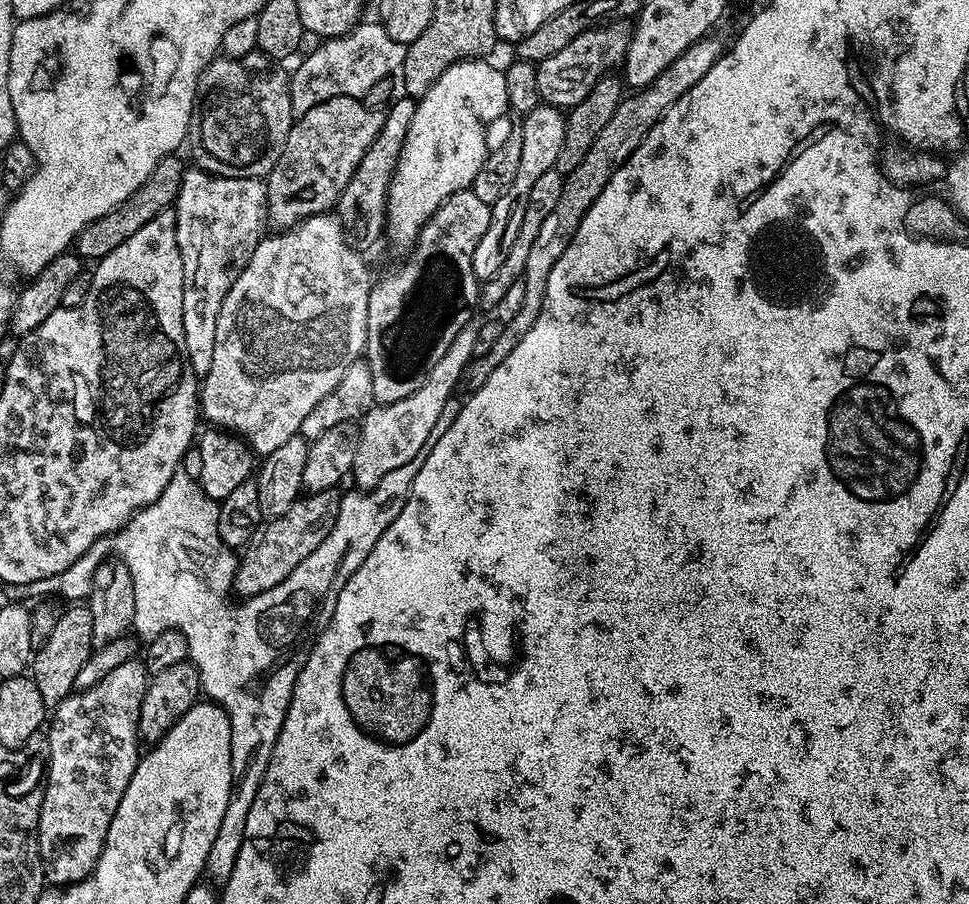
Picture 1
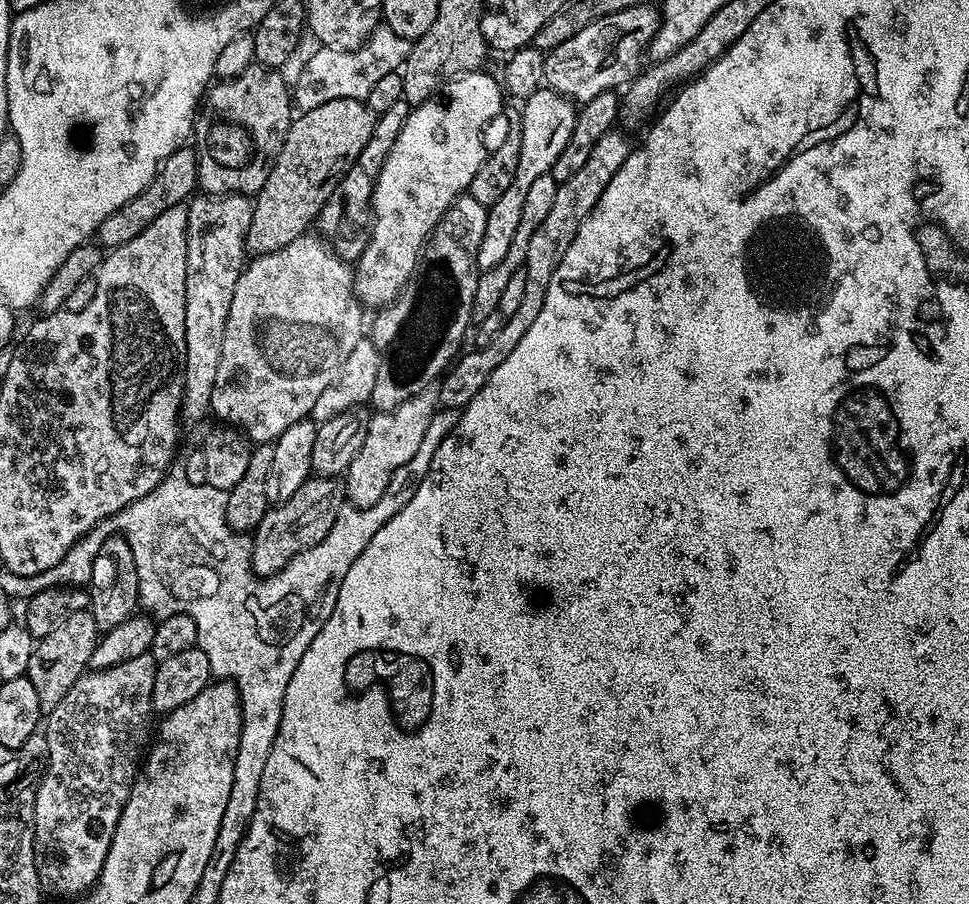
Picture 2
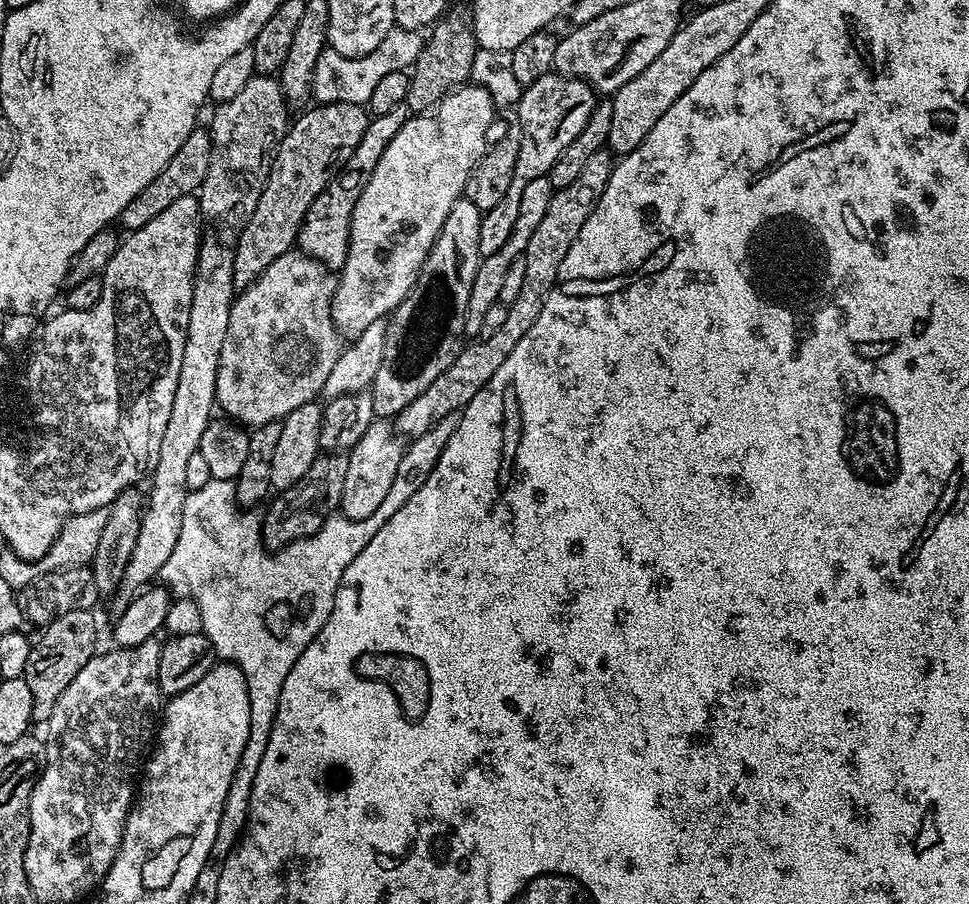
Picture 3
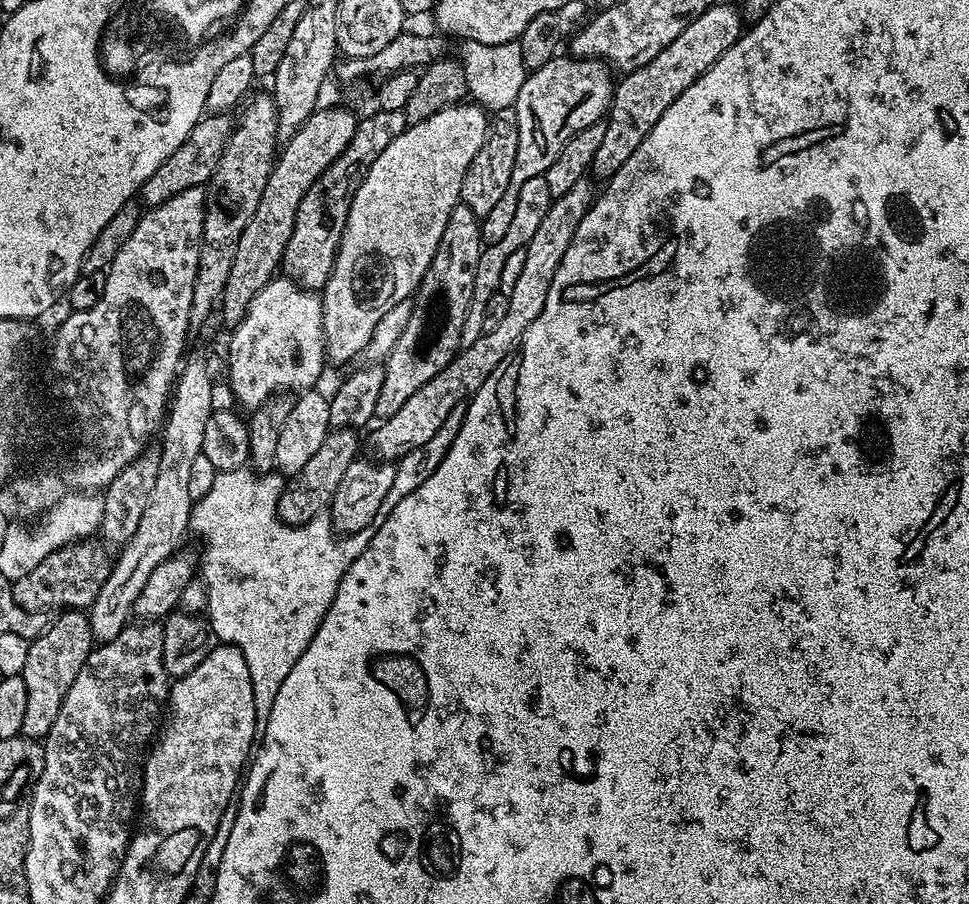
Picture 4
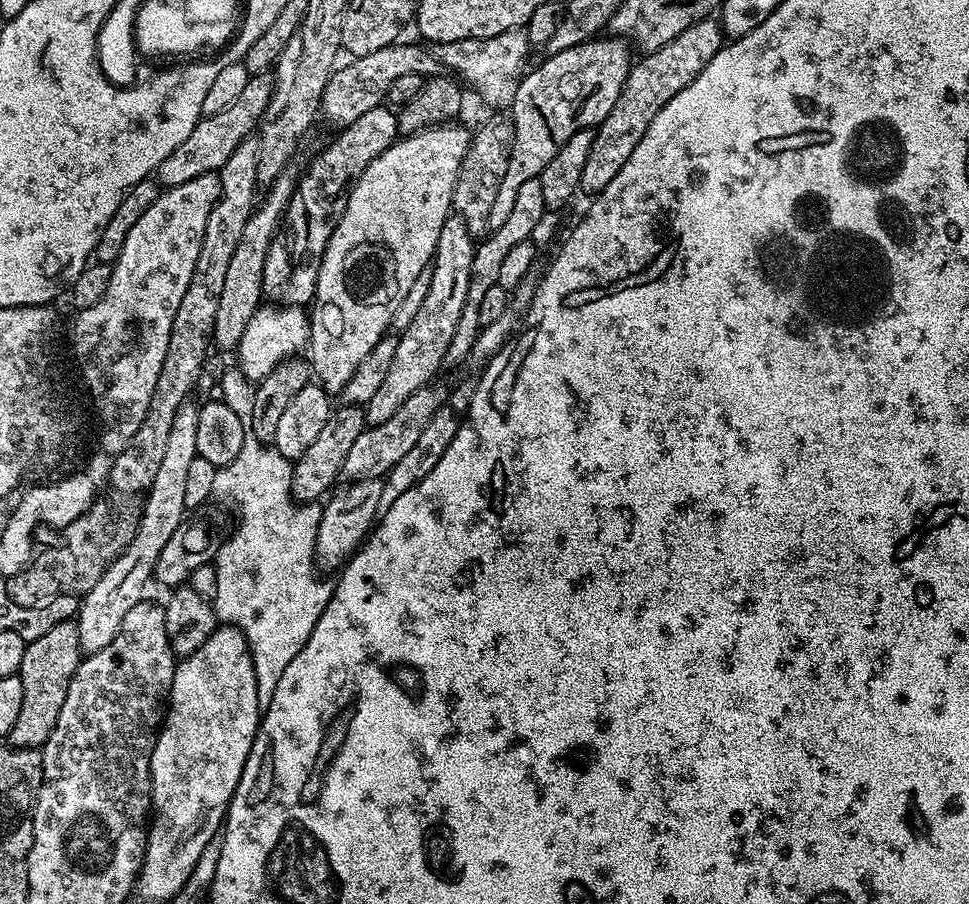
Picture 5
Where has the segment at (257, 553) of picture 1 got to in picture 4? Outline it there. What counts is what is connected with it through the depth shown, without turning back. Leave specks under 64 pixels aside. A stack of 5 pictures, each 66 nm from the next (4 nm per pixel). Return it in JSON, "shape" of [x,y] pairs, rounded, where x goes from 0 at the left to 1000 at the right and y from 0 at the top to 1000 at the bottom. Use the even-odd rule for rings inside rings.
{"shape":[[[343,473],[336,489],[328,493],[328,499],[321,504],[320,511],[316,511],[316,515],[312,515],[312,520],[294,534],[285,561],[285,567],[293,579],[302,582],[318,580],[320,573],[324,573],[342,559],[349,538],[353,538],[357,529],[357,519],[361,517],[361,511],[369,508],[370,500],[367,499],[372,496],[372,487],[367,482],[370,481],[364,475]]]}

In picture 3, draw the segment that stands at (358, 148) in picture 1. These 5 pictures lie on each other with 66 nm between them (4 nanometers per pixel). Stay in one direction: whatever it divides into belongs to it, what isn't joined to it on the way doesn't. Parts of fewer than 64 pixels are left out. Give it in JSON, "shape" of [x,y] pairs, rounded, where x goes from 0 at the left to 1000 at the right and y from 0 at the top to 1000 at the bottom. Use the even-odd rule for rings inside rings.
{"shape":[[[345,113],[344,115],[327,114],[319,124],[314,124],[310,129],[302,132],[297,138],[297,145],[293,147],[289,165],[285,168],[285,174],[281,180],[279,192],[275,197],[275,206],[270,210],[270,219],[266,219],[266,228],[262,228],[262,232],[256,238],[255,243],[252,244],[250,251],[247,253],[248,262],[244,265],[244,279],[238,280],[239,284],[239,312],[245,320],[251,321],[256,315],[261,314],[270,302],[275,299],[275,294],[279,294],[279,290],[283,290],[283,285],[291,285],[291,281],[302,278],[303,271],[307,269],[310,251],[316,241],[316,232],[320,232],[320,223],[324,223],[324,219],[328,219],[328,215],[332,215],[338,209],[338,204],[344,197],[358,183],[359,176],[365,170],[365,166],[374,157],[374,148],[378,148],[378,139],[382,132],[381,125],[378,123],[375,115],[358,115],[357,113]]]}

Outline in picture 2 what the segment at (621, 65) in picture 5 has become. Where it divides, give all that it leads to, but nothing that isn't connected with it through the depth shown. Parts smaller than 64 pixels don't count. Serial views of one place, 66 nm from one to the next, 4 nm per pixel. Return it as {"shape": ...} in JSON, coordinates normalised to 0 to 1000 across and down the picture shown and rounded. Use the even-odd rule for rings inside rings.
{"shape":[[[564,95],[556,97],[546,111],[540,112],[537,134],[539,135],[539,170],[535,170],[535,188],[530,201],[526,201],[526,210],[514,219],[504,230],[502,241],[502,259],[497,259],[497,272],[493,272],[491,295],[498,299],[518,290],[526,278],[526,268],[535,256],[535,246],[539,241],[539,223],[543,223],[543,215],[547,211],[547,201],[567,194],[584,157],[588,157],[588,148],[592,144],[592,135],[596,119],[584,106],[578,106]]]}

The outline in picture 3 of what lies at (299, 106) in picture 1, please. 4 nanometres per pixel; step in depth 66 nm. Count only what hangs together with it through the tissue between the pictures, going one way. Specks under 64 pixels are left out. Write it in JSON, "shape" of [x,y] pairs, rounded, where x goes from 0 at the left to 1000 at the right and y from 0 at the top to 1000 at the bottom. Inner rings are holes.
{"shape":[[[407,30],[398,38],[389,54],[375,61],[374,64],[357,64],[348,56],[336,53],[325,71],[321,105],[327,114],[332,115],[357,113],[379,116],[387,95],[392,87],[395,87],[395,83],[420,79],[429,71],[431,60],[438,54],[438,46],[439,41],[434,34]]]}

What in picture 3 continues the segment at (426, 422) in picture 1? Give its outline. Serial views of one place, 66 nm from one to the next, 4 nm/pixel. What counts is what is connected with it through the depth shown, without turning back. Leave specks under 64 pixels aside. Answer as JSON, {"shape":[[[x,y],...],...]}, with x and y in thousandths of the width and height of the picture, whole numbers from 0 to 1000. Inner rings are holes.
{"shape":[[[399,463],[385,465],[378,480],[374,480],[374,485],[369,485],[369,489],[358,501],[357,533],[350,560],[354,571],[362,575],[382,573],[382,569],[394,560],[398,546],[402,546],[407,524],[411,524],[411,511],[415,511],[418,494],[418,488],[410,481]]]}

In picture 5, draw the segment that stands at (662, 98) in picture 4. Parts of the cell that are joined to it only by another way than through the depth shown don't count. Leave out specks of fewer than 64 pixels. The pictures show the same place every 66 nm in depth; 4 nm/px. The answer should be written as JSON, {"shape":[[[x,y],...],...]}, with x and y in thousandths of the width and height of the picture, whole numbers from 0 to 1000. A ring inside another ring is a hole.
{"shape":[[[738,21],[721,22],[716,24],[716,29],[704,33],[700,42],[687,46],[687,51],[683,51],[678,58],[662,61],[653,70],[648,76],[642,104],[638,104],[638,113],[634,113],[630,126],[625,126],[622,135],[613,143],[613,162],[609,162],[609,170],[601,188],[600,213],[617,215],[625,210],[625,206],[630,206],[638,188],[642,188],[646,175],[654,170],[654,162],[663,157],[663,148],[671,144],[671,135],[675,135],[679,122],[683,122],[683,117],[687,117],[687,113],[691,113],[696,104],[708,100],[708,95],[712,95],[712,91],[716,91],[720,82],[724,82],[729,69],[733,69],[733,64],[737,64],[740,55],[748,52],[748,49],[747,33]]]}

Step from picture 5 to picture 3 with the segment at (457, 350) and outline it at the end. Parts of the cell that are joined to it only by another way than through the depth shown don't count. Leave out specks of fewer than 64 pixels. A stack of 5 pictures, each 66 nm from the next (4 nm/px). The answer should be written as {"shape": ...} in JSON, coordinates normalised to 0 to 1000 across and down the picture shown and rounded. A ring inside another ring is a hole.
{"shape":[[[564,195],[551,197],[551,201],[543,201],[542,208],[539,209],[539,223],[535,227],[535,241],[530,244],[530,256],[512,280],[496,287],[493,303],[489,303],[489,316],[485,316],[485,338],[481,338],[480,373],[494,373],[497,365],[497,351],[505,345],[506,338],[510,338],[510,334],[516,331],[522,302],[526,299],[526,290],[538,287],[543,272],[547,272],[547,262],[551,260],[551,254],[555,254],[555,246],[559,246],[559,240],[568,229],[571,211],[570,202],[566,200]]]}

